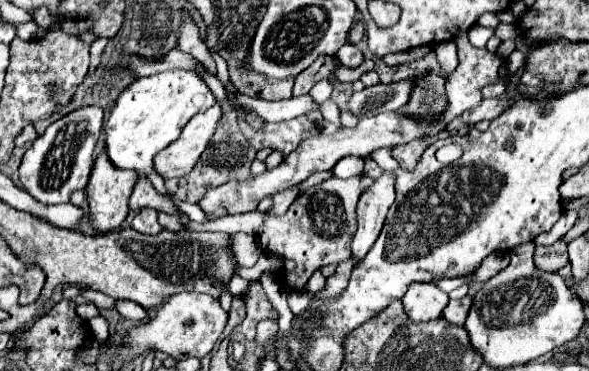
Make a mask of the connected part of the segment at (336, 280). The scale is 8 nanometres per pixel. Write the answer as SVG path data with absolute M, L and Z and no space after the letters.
M356 257L344 261L342 265L338 265L338 271L336 271L332 277L327 278L325 287L316 293L315 297L319 299L334 299L334 297L338 297L347 287L350 273L352 273L352 269L354 269L356 265L358 265L358 259L356 259Z

